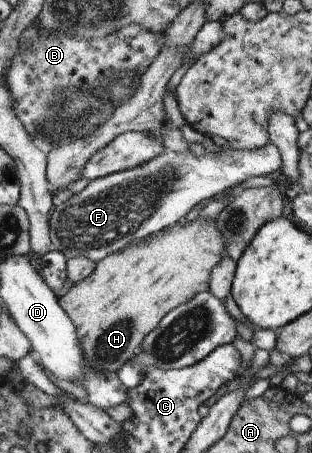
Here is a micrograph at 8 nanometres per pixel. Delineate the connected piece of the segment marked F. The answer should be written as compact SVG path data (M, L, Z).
M270 143L259 149L231 149L222 146L221 153L203 153L199 157L187 153L173 153L165 150L159 157L149 159L147 163L135 169L113 173L101 178L90 180L79 193L72 194L66 202L53 208L49 220L50 249L61 252L66 259L72 257L87 257L93 263L106 255L120 250L131 241L157 233L160 229L169 227L183 219L193 205L203 199L211 199L241 181L250 177L270 176L281 165L279 151Z

